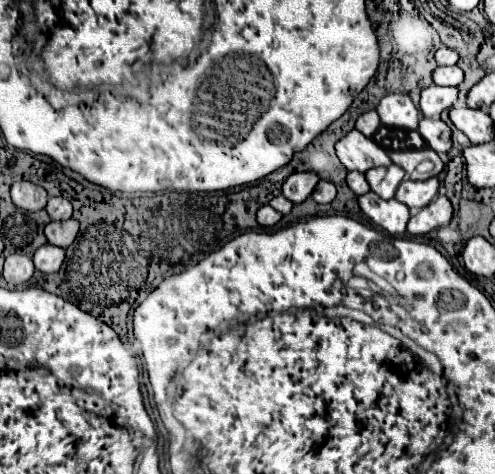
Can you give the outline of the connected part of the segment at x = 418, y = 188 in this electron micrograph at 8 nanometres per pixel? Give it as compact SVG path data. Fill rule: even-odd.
M438 178L432 180L422 180L422 182L414 182L414 180L402 180L398 190L396 190L396 200L400 200L402 204L406 204L408 208L424 208L426 204L430 204L436 194L438 194Z

